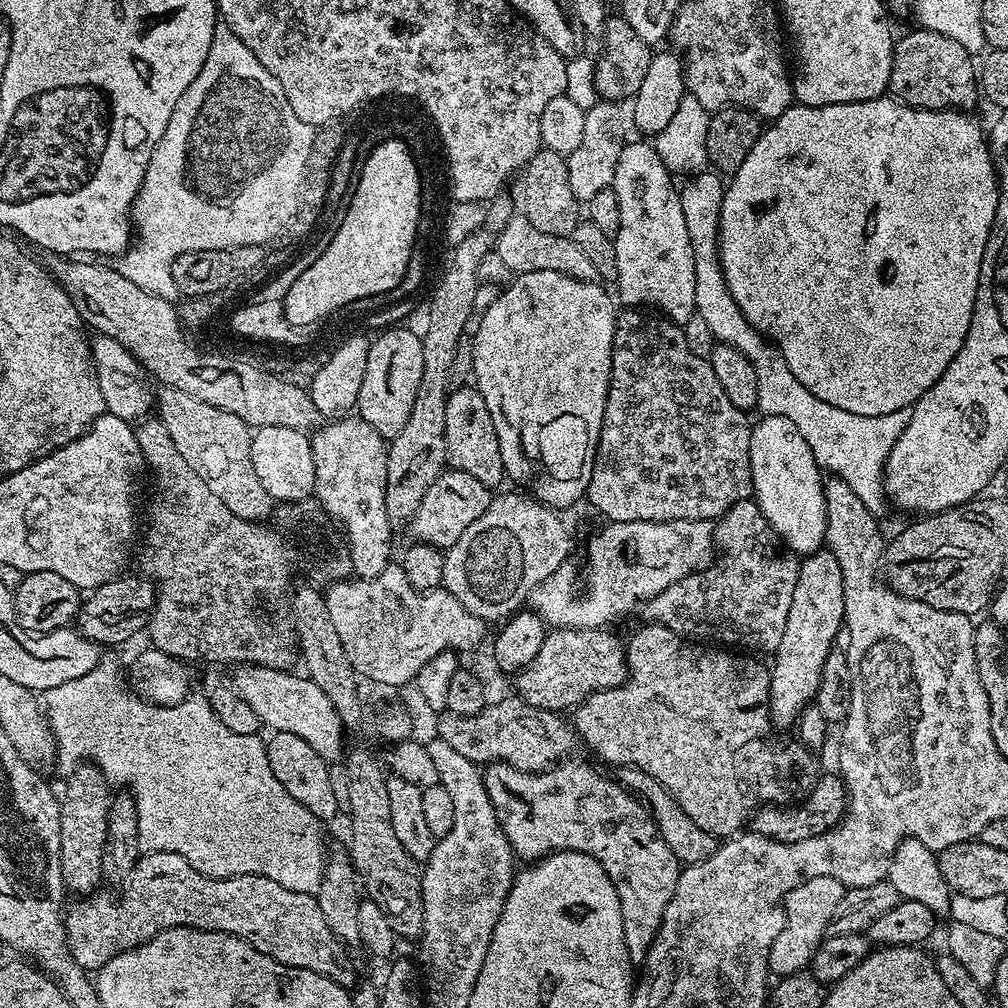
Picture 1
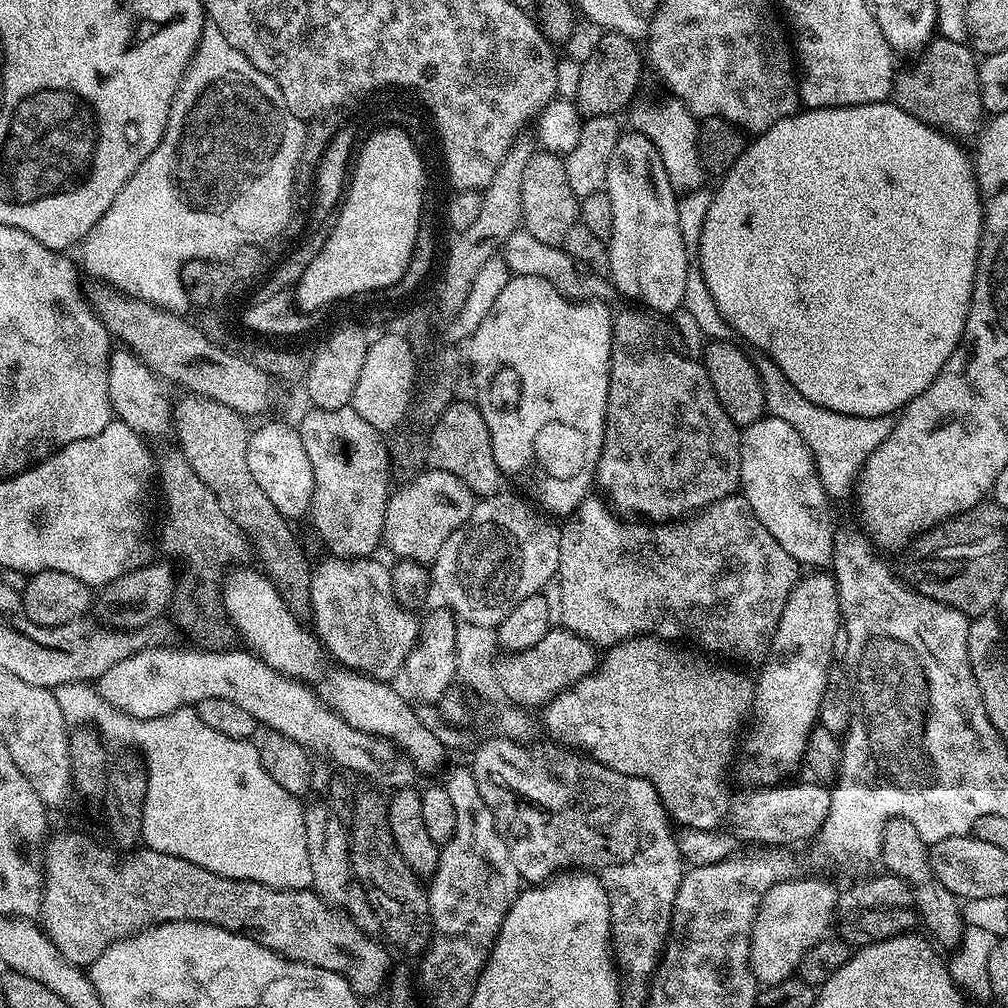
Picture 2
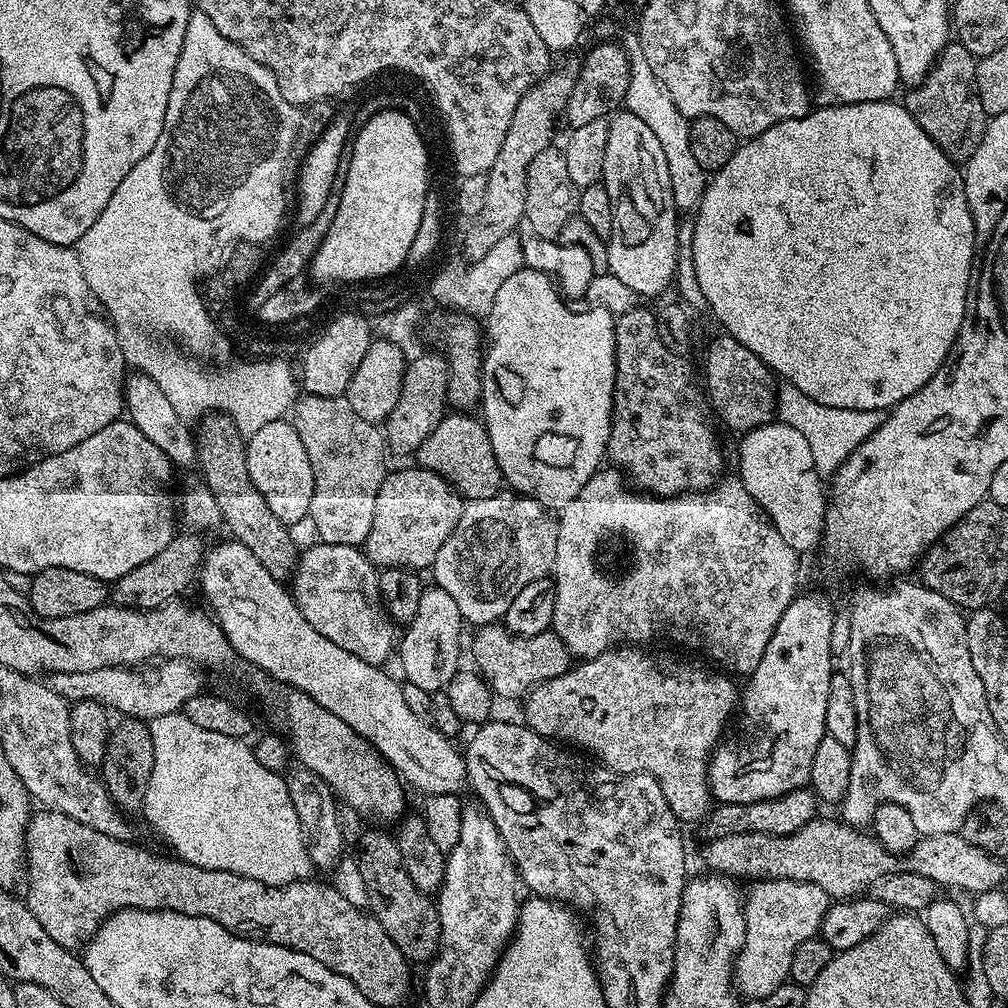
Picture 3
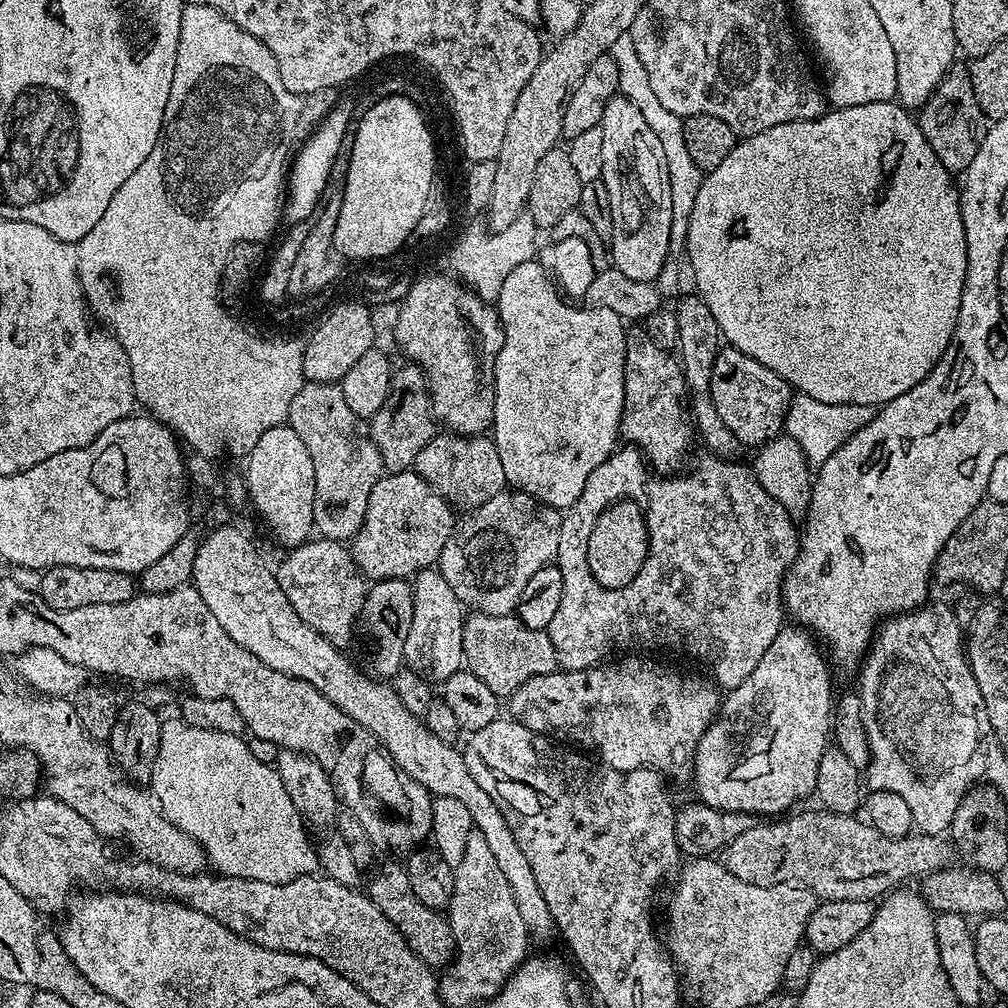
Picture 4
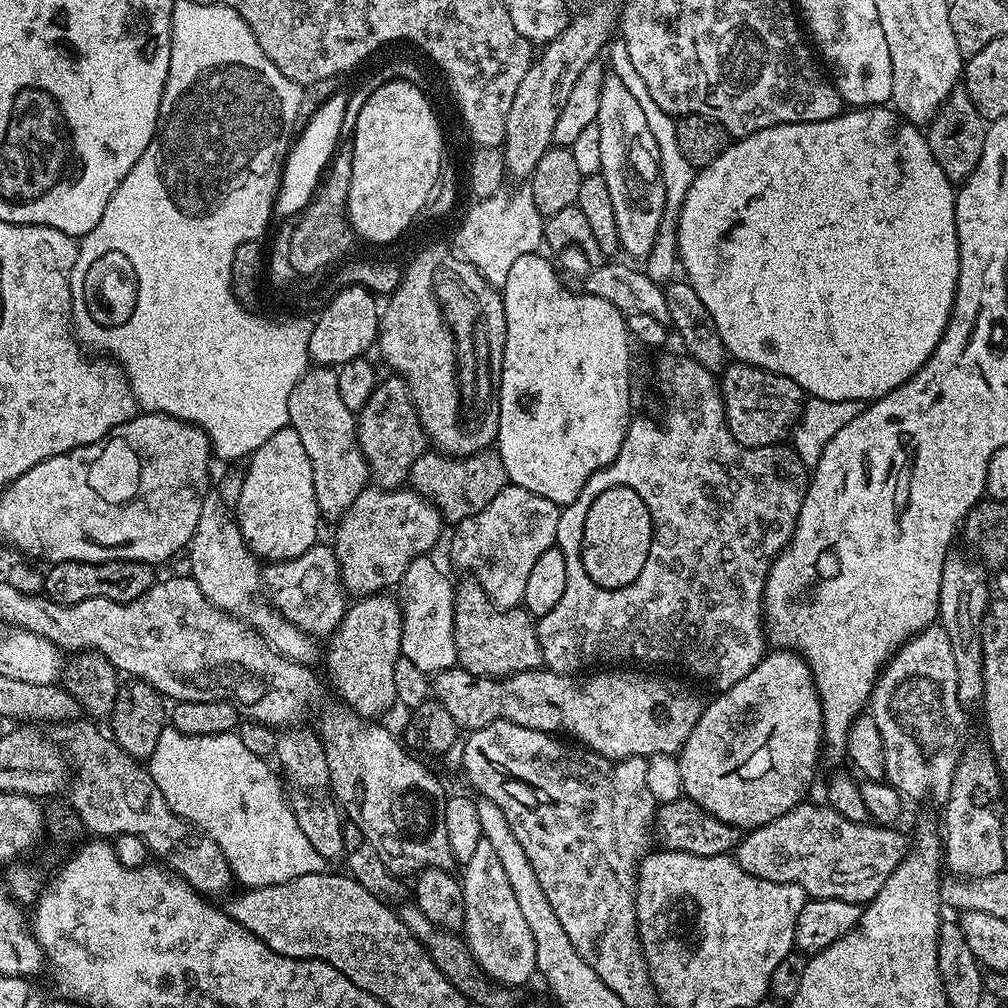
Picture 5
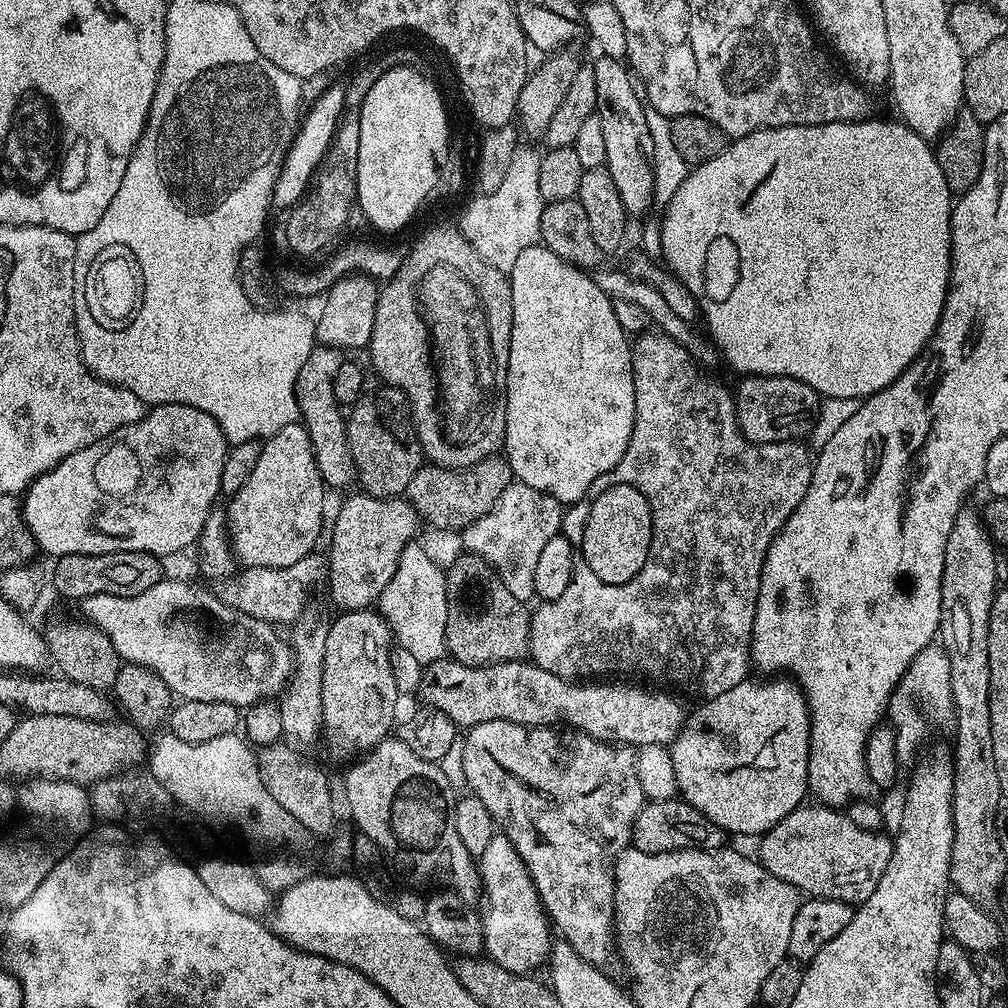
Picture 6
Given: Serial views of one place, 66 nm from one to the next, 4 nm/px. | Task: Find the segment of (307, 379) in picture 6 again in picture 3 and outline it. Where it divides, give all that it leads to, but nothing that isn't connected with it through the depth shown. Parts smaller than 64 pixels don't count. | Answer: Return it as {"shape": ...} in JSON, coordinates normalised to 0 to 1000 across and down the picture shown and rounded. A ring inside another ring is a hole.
{"shape":[[[299,392],[288,417],[294,422],[300,442],[304,442],[304,450],[308,450],[308,462],[312,466],[308,517],[317,531],[314,533],[322,540],[360,541],[371,519],[371,502],[383,471],[382,430],[374,422],[363,419],[363,415],[355,415],[341,393]]]}

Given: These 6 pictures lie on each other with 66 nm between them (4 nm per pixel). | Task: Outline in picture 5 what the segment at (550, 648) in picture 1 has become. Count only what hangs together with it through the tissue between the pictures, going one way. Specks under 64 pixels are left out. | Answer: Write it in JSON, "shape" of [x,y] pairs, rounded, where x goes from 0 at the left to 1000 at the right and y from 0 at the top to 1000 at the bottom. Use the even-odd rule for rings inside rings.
{"shape":[[[460,573],[457,579],[451,580],[451,584],[450,641],[455,662],[471,671],[499,673],[539,660],[540,650],[534,637],[532,615],[519,602],[494,602],[470,573]]]}

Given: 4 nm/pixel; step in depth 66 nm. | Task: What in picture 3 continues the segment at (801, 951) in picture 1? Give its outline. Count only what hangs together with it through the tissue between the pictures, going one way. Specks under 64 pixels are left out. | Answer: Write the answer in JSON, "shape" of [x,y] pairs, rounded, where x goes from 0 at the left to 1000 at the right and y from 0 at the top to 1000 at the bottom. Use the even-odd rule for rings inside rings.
{"shape":[[[755,873],[745,880],[736,893],[740,923],[738,938],[728,957],[728,976],[742,992],[751,992],[760,990],[772,979],[783,975],[784,954],[788,954],[788,942],[792,942],[796,935],[807,932],[813,926],[823,890],[819,883],[815,883],[815,879],[808,879],[800,873]]]}

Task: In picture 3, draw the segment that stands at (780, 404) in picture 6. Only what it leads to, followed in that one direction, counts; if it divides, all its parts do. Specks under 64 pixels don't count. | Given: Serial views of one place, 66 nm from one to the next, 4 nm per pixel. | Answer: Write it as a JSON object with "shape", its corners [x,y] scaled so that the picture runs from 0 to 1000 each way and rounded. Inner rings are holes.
{"shape":[[[713,332],[702,341],[696,381],[708,413],[710,409],[709,416],[714,416],[720,424],[727,425],[732,431],[739,431],[768,417],[772,381],[766,366],[754,358],[752,351],[740,347],[740,343],[736,343],[736,339],[732,339],[727,333]]]}

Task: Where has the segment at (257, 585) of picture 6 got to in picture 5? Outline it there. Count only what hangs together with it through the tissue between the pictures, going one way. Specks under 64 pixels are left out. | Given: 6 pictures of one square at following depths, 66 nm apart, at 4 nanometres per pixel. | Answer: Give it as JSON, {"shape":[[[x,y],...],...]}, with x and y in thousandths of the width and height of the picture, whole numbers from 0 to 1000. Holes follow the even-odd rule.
{"shape":[[[320,538],[311,540],[304,550],[291,556],[263,559],[260,563],[260,583],[274,606],[311,633],[328,632],[347,598],[337,572],[333,549]]]}

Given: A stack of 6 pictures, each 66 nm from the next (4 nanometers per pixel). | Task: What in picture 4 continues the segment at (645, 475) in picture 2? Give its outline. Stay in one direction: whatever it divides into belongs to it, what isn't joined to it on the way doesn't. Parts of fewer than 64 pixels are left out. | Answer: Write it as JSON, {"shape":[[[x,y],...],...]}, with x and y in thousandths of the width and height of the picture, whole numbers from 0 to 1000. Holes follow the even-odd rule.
{"shape":[[[624,328],[619,334],[619,402],[615,416],[615,433],[634,444],[646,467],[651,470],[671,470],[688,438],[688,424],[681,404],[681,386],[676,359],[664,346],[653,343],[638,329]]]}

